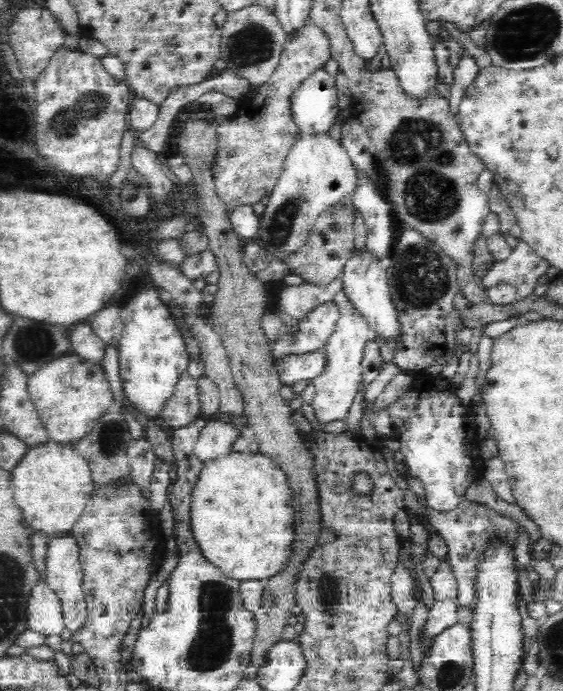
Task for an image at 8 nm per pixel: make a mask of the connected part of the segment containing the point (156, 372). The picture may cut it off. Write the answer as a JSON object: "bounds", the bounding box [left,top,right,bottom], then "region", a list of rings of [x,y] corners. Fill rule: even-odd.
{"bounds":[119,288,189,418],"region":[[[142,288],[121,307],[124,321],[119,343],[120,380],[126,400],[148,418],[158,418],[161,404],[172,394],[174,385],[189,364],[188,339],[178,326],[176,315],[164,304],[154,288]]]}

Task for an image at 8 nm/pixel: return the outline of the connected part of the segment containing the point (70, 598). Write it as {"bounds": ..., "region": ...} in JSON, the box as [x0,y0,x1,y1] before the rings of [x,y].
{"bounds":[46,535,87,632],"region":[[[71,535],[64,538],[52,538],[49,540],[48,556],[46,556],[46,565],[48,565],[47,581],[48,588],[51,588],[61,604],[61,613],[63,616],[63,627],[68,632],[78,632],[87,621],[87,604],[85,603],[84,589],[82,586],[83,572],[77,561],[77,546]]]}

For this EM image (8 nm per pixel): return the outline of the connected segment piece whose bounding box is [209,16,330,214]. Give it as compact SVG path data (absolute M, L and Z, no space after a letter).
M306 17L300 28L287 34L277 65L268 78L250 87L249 92L238 99L237 109L231 115L212 120L217 147L209 162L209 176L219 202L229 214L240 206L252 208L260 204L260 200L274 190L288 149L301 133L292 111L292 96L302 82L322 69L329 59L326 35Z

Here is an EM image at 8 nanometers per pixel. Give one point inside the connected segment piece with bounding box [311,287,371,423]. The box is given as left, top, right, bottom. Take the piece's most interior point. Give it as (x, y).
(334, 391)

